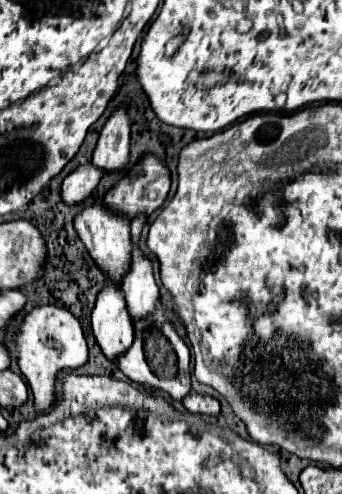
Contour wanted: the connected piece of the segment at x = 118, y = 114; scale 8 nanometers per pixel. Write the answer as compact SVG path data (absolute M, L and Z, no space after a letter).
M117 108L101 130L97 148L93 152L93 166L107 174L119 172L129 162L129 116L127 108Z

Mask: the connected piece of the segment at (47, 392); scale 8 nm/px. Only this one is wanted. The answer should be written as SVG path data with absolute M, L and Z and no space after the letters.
M37 306L31 314L25 316L23 326L17 334L17 348L19 348L19 368L33 390L37 412L45 412L53 406L57 374L61 370L81 368L83 364L87 364L89 358L87 342L79 320L69 310L57 306Z

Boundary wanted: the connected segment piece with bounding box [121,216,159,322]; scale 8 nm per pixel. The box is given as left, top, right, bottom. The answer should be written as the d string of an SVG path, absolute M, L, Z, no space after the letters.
M135 216L131 220L133 262L131 262L129 274L125 276L125 280L121 284L123 296L127 300L127 310L129 310L129 316L133 322L151 316L151 312L155 312L155 304L159 300L159 286L155 284L151 262L137 248L137 240L139 240L145 220L147 220L147 216Z

